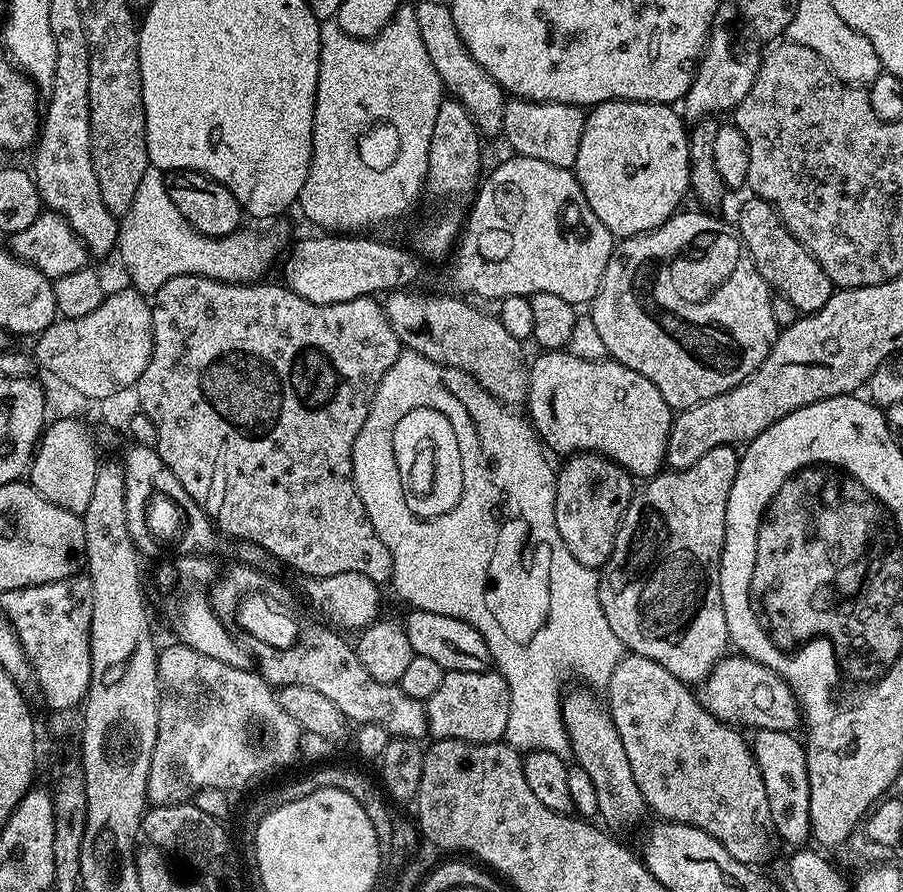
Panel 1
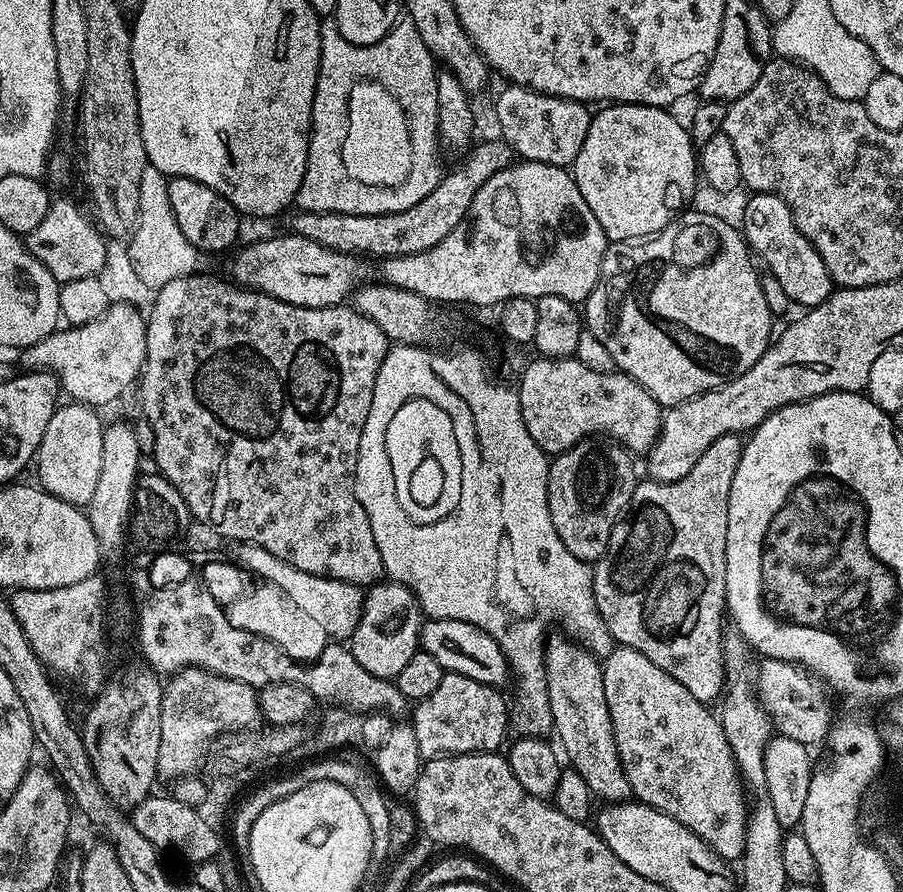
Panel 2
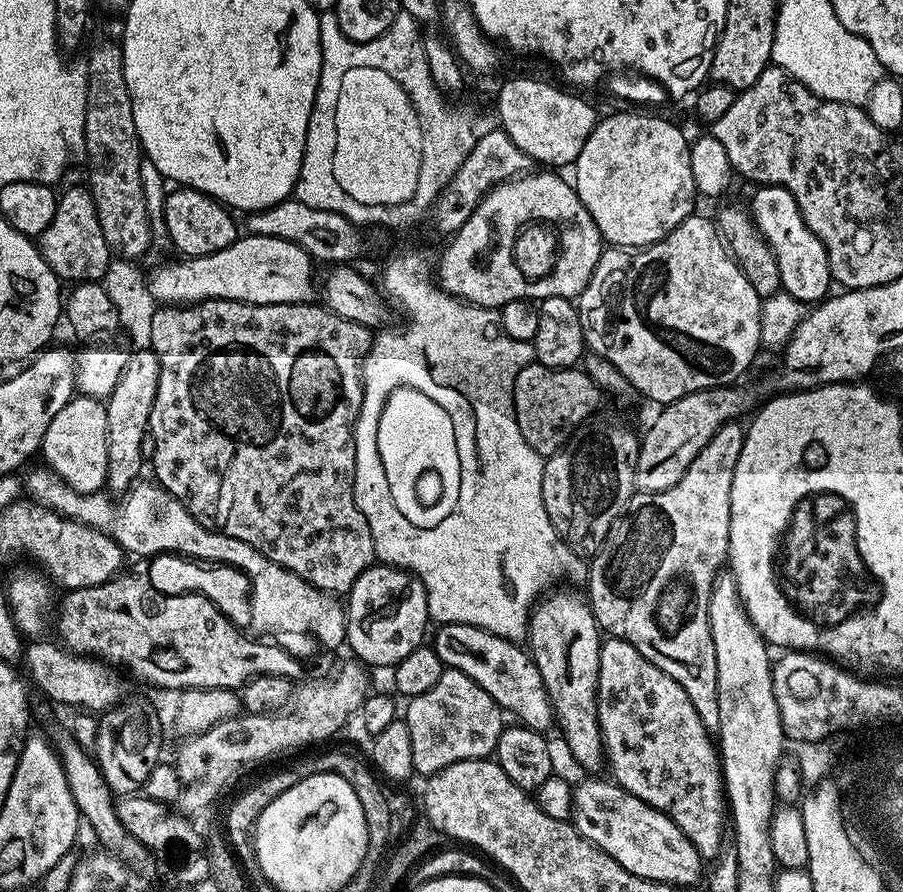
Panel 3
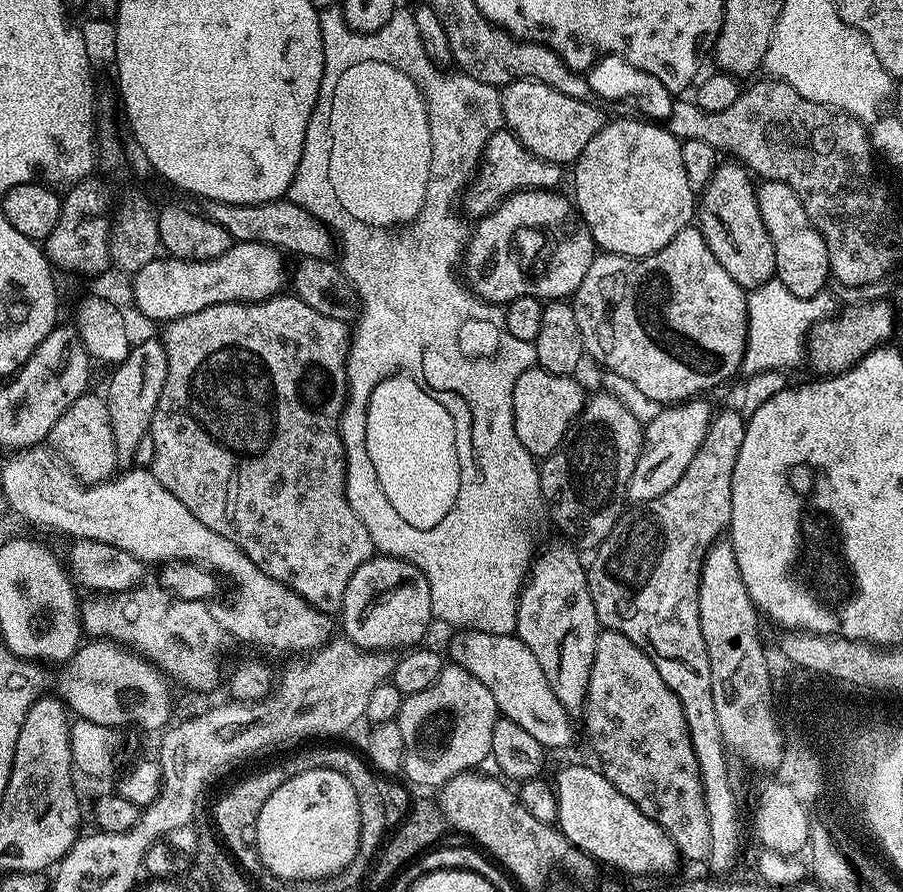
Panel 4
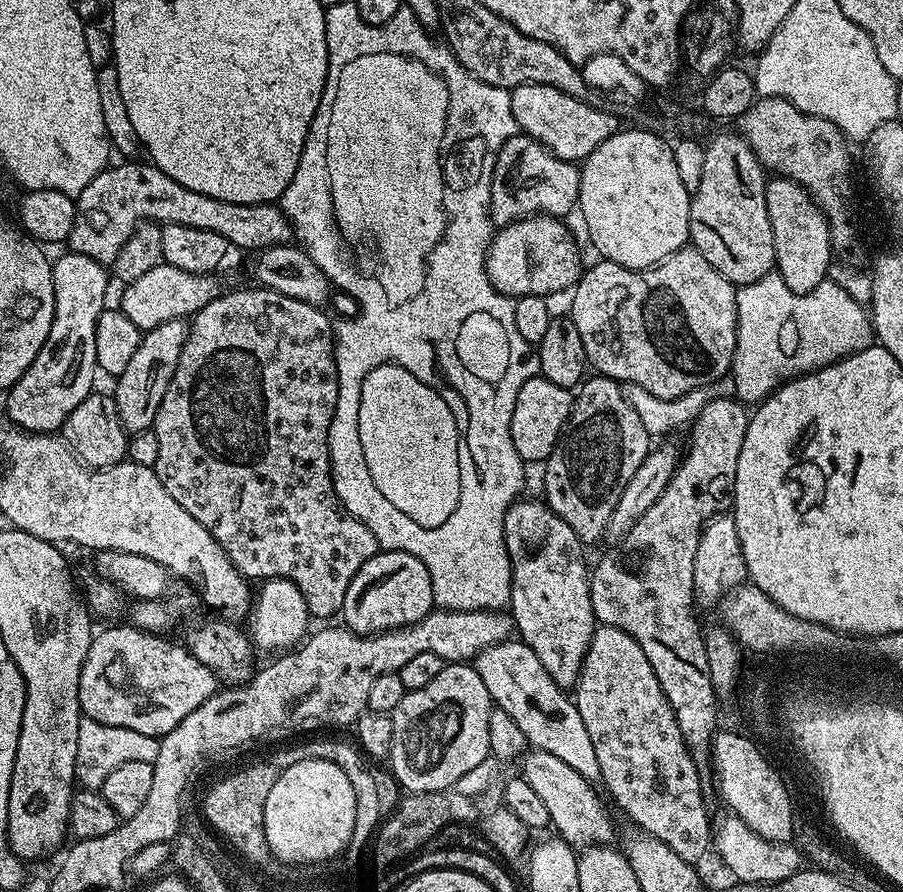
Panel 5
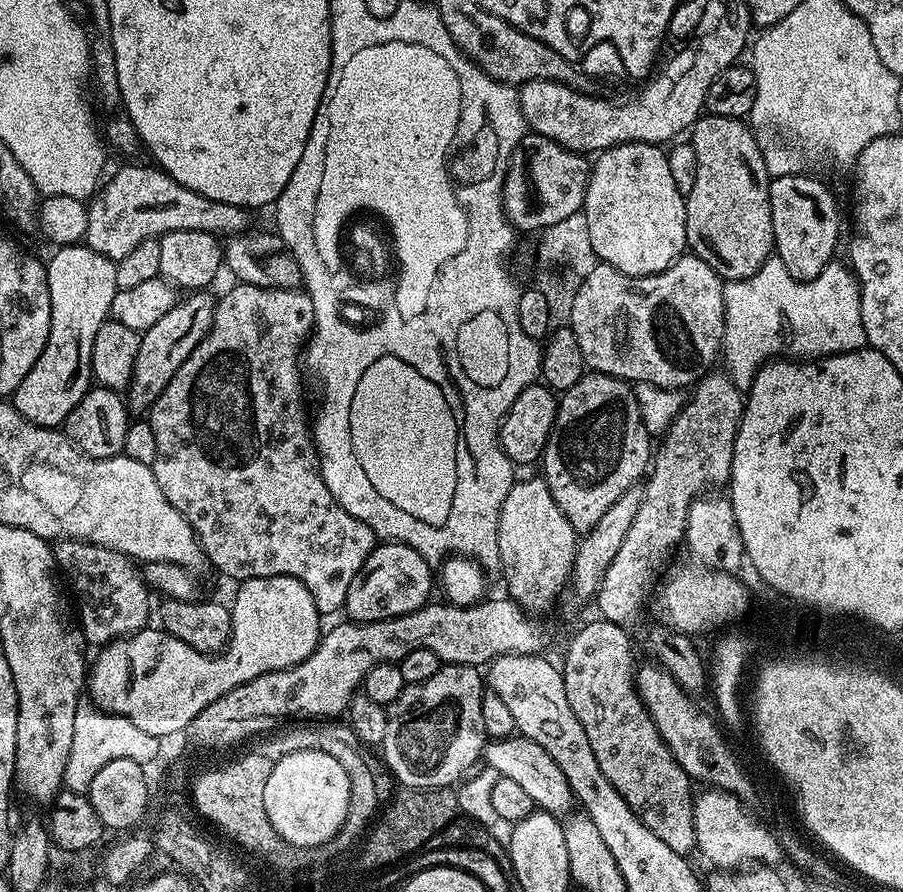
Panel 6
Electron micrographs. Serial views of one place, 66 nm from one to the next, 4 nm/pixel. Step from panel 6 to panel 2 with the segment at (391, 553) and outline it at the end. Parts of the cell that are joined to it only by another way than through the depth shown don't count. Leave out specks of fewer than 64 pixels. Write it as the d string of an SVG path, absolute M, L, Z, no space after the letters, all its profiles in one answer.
M381 579L365 591L360 621L350 641L354 658L370 674L395 681L420 648L421 623L420 603L415 594L397 580Z

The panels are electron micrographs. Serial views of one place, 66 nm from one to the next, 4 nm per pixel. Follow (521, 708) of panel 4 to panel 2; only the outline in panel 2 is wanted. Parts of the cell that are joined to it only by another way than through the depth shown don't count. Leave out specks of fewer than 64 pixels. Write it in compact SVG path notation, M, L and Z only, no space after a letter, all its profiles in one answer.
M454 618L425 619L420 626L420 648L434 654L438 666L442 666L445 672L466 674L466 678L474 678L474 682L493 686L504 686L507 680L509 683L510 669L502 646L498 646L486 630L470 622L458 622Z

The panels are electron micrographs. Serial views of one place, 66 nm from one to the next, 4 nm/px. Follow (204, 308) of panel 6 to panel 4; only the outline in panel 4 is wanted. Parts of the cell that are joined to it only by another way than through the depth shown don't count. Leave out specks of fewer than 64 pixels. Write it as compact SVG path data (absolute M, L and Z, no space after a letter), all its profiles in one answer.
M153 338L141 345L134 345L124 361L111 369L112 381L108 384L106 399L110 410L110 426L114 430L116 462L120 466L132 464L134 450L141 438L152 431L154 410L158 410L158 398L162 398L162 386L166 386L168 358L163 343Z

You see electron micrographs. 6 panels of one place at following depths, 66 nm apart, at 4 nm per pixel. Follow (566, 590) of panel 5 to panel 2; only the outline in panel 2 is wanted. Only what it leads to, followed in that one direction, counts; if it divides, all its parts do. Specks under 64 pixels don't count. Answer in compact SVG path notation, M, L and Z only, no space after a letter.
M549 635L544 646L546 690L554 736L560 739L559 751L570 767L582 774L586 786L590 786L597 801L623 804L632 796L632 787L620 761L618 746L614 742L601 661L573 637L559 635Z

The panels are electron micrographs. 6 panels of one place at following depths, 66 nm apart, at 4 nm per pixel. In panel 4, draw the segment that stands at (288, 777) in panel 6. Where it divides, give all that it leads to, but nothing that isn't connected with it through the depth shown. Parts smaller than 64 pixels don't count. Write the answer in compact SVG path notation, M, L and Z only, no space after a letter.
M315 768L294 774L294 778L283 782L266 799L258 814L254 839L261 863L266 868L276 868L276 872L284 872L284 876L324 876L324 872L336 872L348 856L353 856L352 848L358 850L360 845L358 798L350 782L332 768Z

